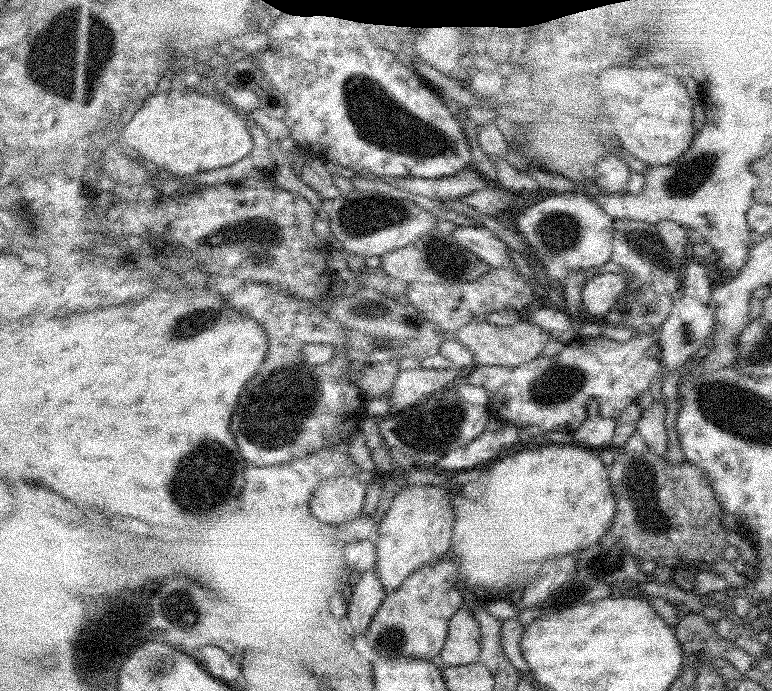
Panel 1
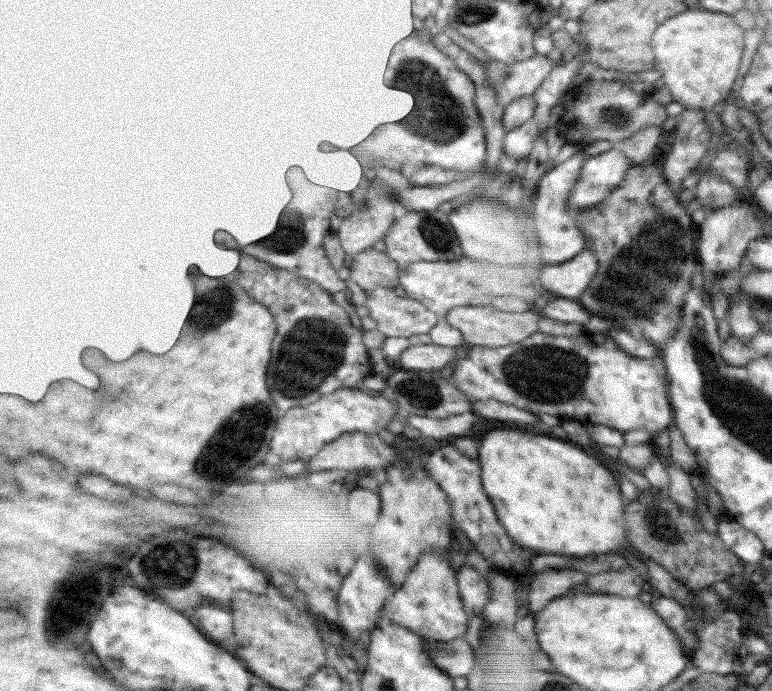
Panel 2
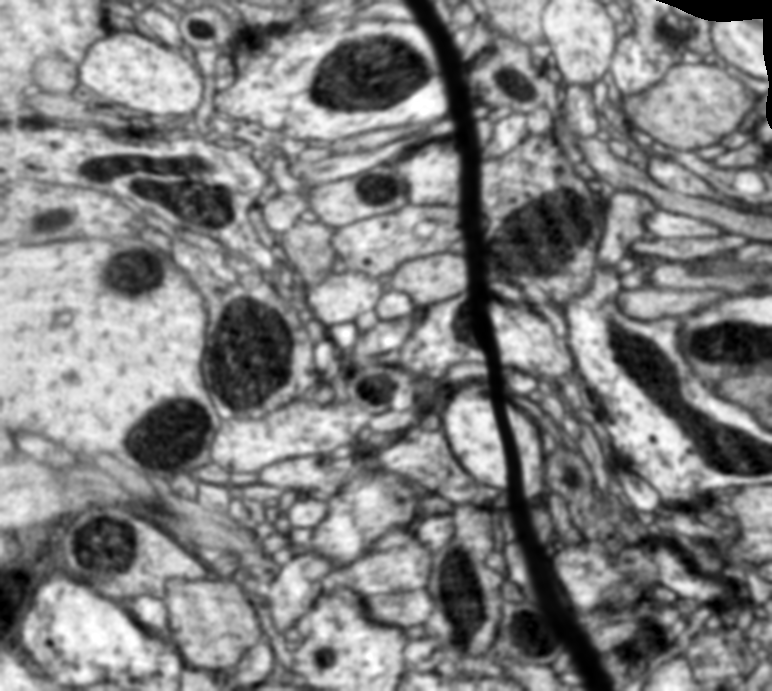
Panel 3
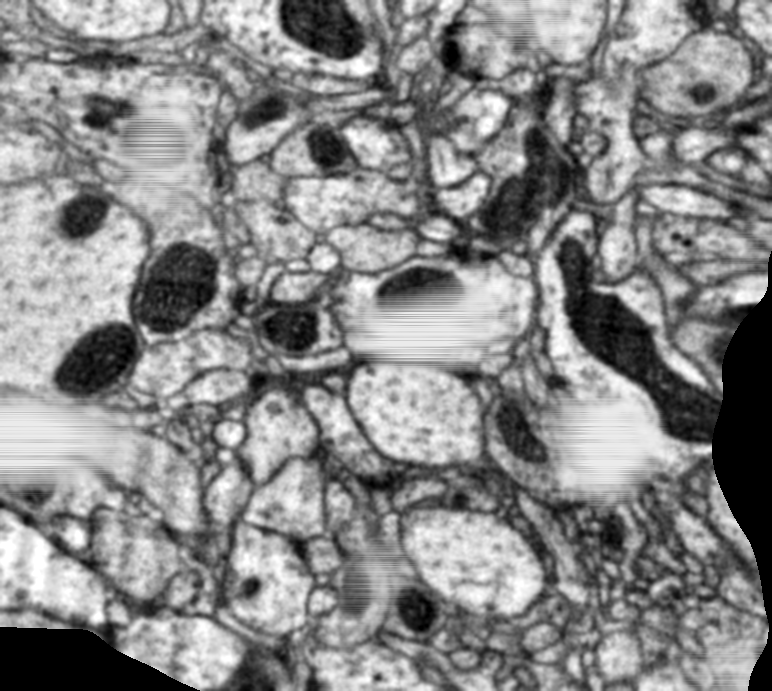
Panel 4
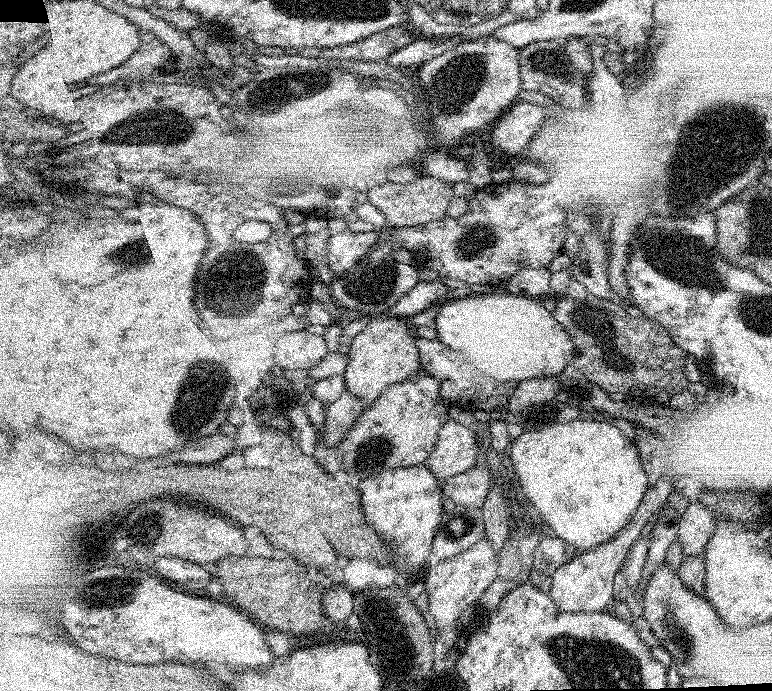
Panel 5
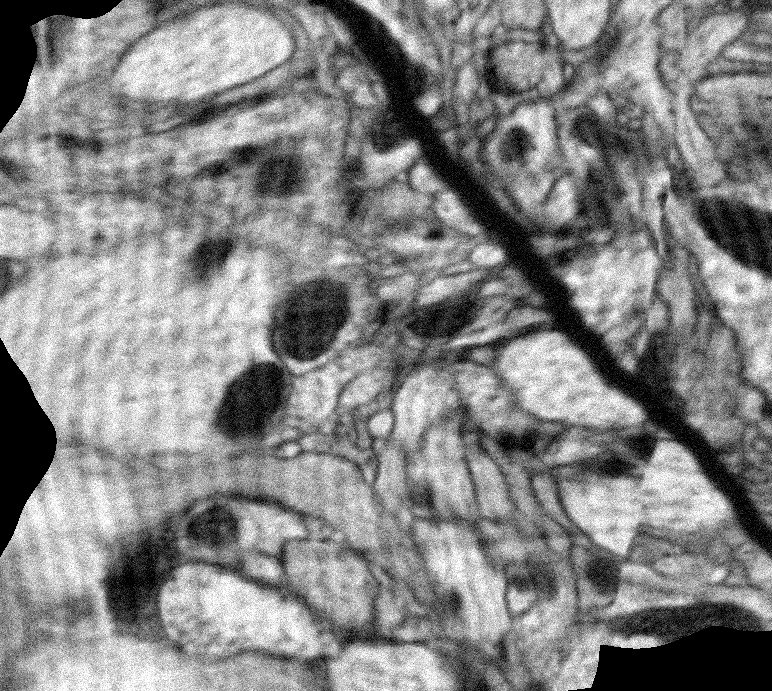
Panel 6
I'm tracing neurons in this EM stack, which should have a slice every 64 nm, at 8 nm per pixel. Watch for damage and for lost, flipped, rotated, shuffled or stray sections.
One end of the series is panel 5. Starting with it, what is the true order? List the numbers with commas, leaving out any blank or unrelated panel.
5, 1, 6, 4, 2, 3

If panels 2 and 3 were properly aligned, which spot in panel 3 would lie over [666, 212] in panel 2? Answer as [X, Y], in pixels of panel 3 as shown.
[564, 181]

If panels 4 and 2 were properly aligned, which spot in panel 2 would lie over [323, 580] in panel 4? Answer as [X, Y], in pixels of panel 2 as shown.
[464, 681]

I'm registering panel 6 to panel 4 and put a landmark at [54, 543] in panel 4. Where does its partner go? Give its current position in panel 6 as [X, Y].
[252, 585]

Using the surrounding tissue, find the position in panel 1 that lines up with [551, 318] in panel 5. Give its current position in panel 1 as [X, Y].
[604, 471]

